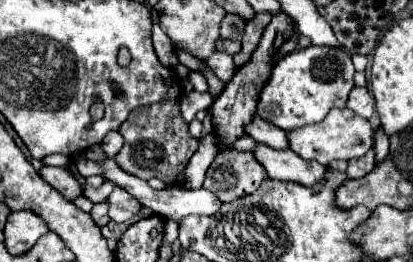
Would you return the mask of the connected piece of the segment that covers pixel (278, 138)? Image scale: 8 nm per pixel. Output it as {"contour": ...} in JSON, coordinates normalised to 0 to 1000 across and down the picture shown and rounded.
{"contour":[[[610,443],[610,466],[600,466],[600,481],[591,481],[591,504],[600,519],[610,519],[620,542],[649,550],[654,565],[668,565],[668,573],[697,565],[692,504],[678,496],[673,481],[659,481],[659,466],[634,458],[630,443]]]}

